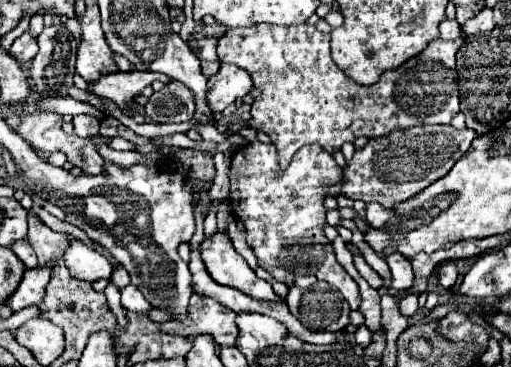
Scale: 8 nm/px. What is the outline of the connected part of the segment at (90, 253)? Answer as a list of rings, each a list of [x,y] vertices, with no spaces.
[[[81,240],[71,242],[69,250],[65,252],[65,266],[75,278],[87,280],[87,282],[111,278],[111,272],[113,272],[113,266],[109,264],[109,260],[99,252],[87,248]]]

